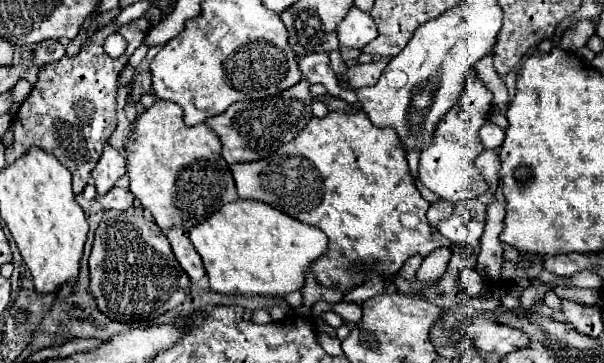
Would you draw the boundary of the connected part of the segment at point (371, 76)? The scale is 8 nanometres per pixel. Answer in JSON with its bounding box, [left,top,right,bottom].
[344,62,386,88]

